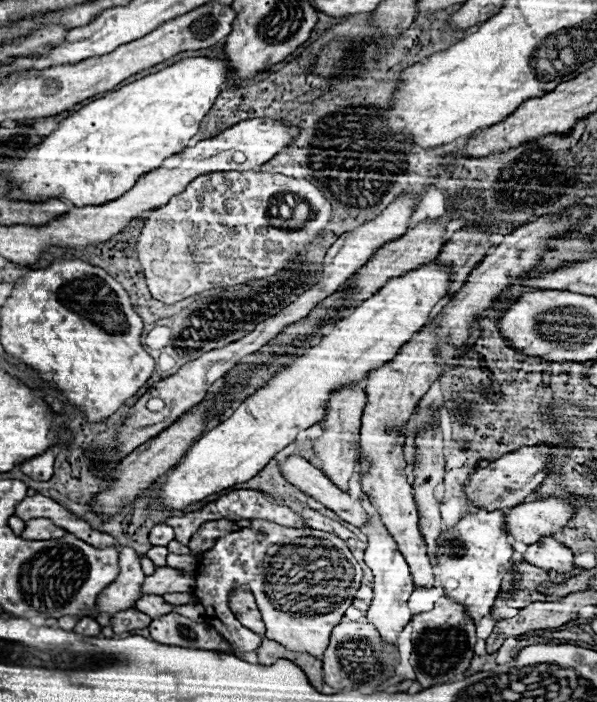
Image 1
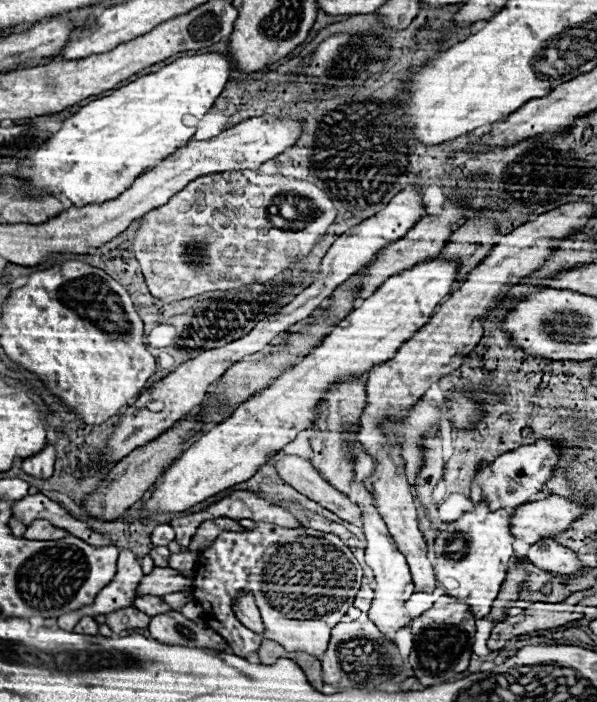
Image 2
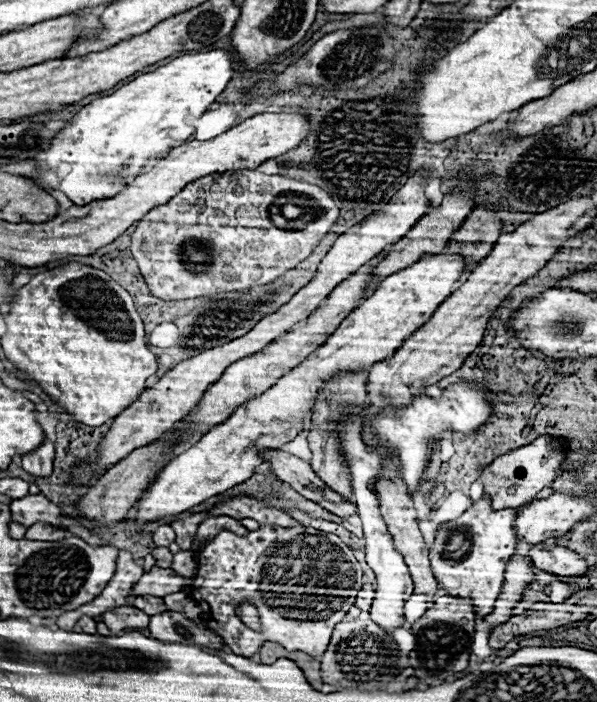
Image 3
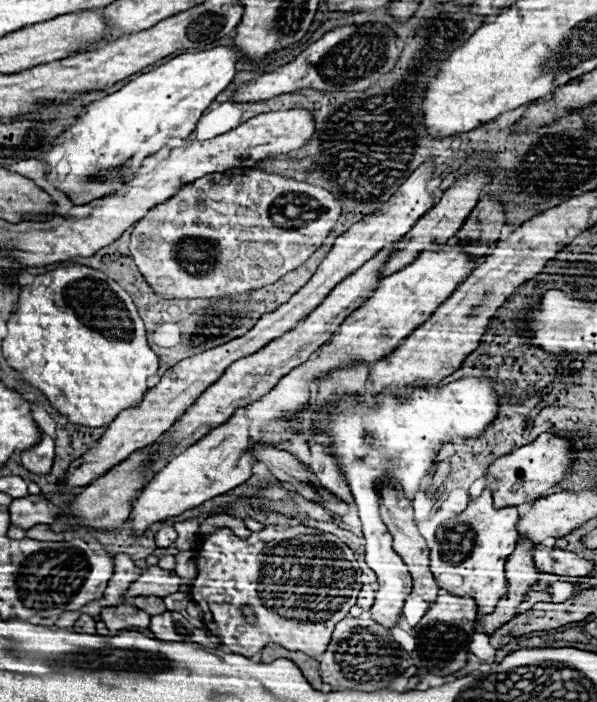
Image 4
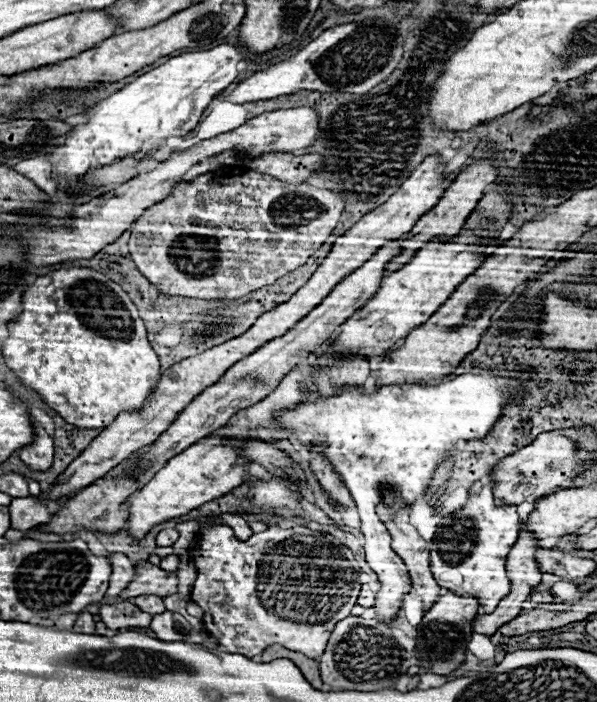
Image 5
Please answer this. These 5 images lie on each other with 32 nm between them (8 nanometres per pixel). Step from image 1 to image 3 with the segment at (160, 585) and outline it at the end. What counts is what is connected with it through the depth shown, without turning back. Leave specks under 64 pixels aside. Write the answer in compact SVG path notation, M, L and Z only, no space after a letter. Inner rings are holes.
M152 566L148 572L142 574L142 578L132 586L132 596L166 596L172 592L180 592L182 586L190 586L192 580L178 576L170 568L158 568Z

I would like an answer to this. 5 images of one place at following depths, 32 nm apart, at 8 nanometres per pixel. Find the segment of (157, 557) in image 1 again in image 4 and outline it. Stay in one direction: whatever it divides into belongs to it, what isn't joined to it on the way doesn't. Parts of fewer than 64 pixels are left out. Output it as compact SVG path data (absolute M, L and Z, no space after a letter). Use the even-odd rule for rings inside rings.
M156 548L153 553L159 559L158 566L165 570L173 570L176 564L175 556L167 554L162 548Z

